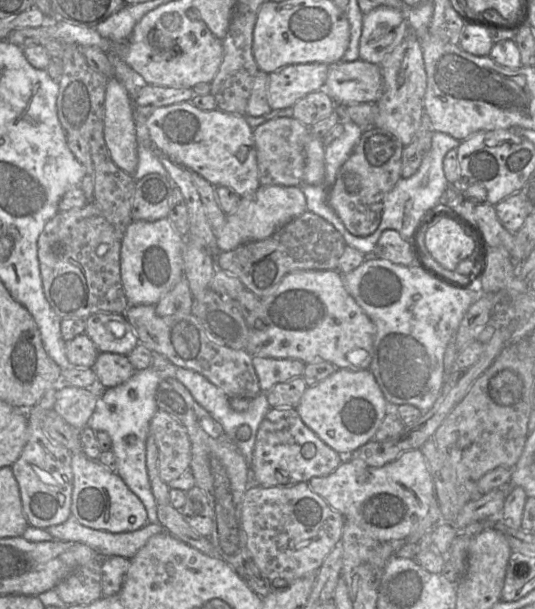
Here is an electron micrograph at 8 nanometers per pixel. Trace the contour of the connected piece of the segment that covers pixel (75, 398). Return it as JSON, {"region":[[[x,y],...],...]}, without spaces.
{"region":[[[68,384],[57,387],[53,410],[77,430],[87,426],[96,402],[105,387],[96,384],[90,388],[79,388]]]}

